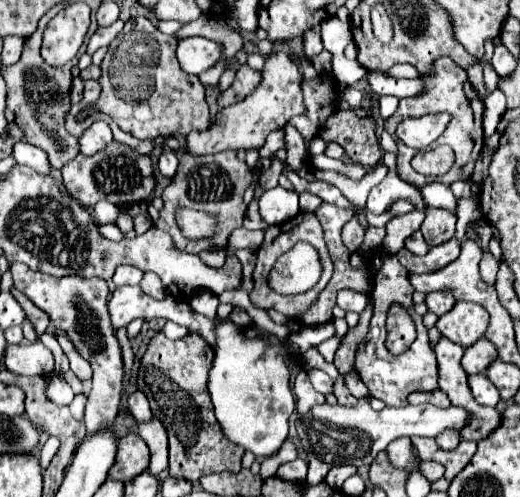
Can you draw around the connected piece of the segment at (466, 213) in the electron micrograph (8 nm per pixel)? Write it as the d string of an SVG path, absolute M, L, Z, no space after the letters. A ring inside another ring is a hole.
M458 197L456 217L458 217L458 223L456 223L456 239L464 241L466 239L468 225L472 221L480 221L482 219L482 211L480 211L478 201L476 199L466 199L466 197Z

